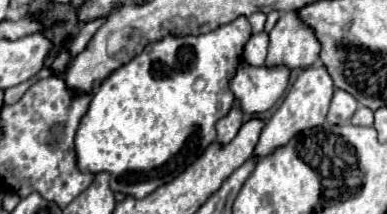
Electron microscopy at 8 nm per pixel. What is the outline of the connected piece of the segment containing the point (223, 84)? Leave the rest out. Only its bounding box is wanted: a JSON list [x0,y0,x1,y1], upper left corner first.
[75,16,251,198]

